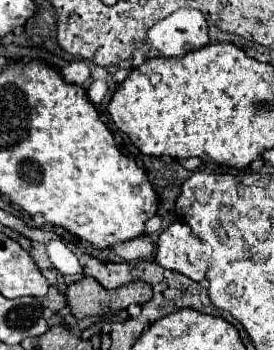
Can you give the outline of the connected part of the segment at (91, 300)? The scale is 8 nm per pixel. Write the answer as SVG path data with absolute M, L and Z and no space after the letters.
M85 276L67 288L67 306L75 318L101 316L119 312L131 304L145 304L153 296L151 286L145 282L131 282L127 286L105 290L97 280Z

